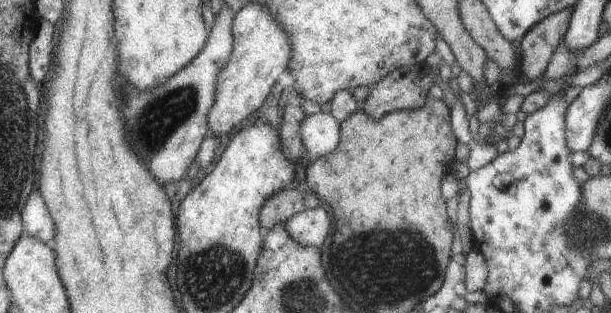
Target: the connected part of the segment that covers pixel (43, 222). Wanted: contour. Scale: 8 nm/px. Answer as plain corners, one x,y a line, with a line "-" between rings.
36,187
29,194
21,210
21,223
23,223
22,233
24,235
29,235
45,245
51,245
53,242
55,225

